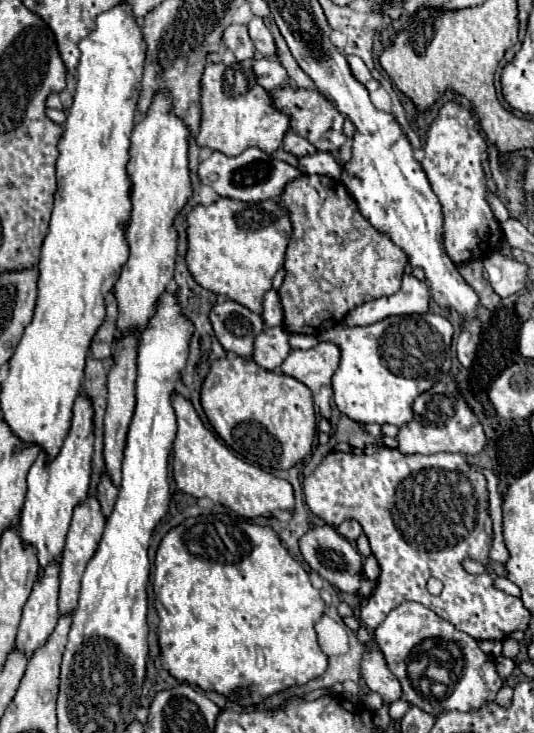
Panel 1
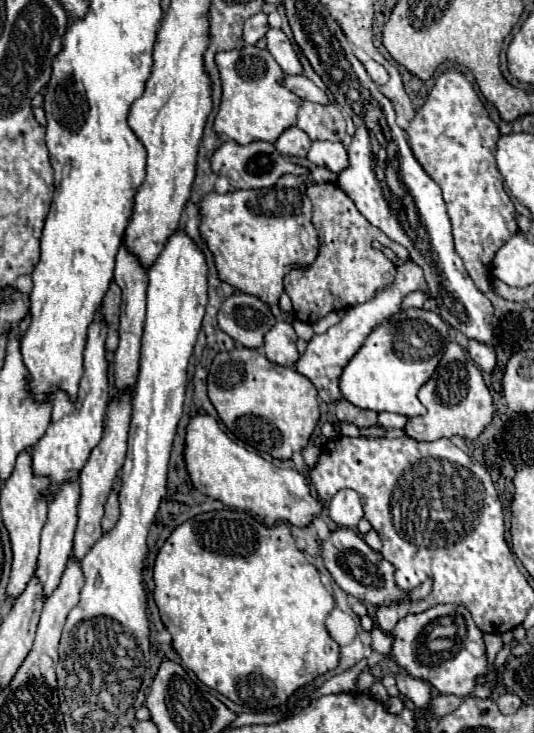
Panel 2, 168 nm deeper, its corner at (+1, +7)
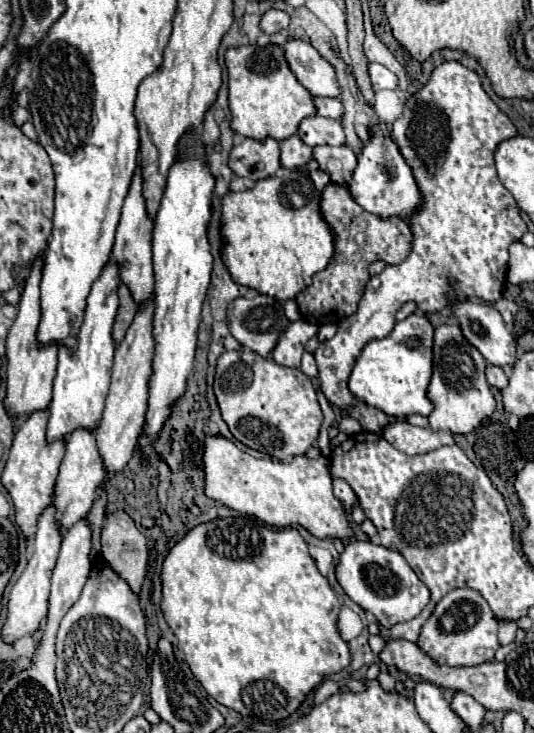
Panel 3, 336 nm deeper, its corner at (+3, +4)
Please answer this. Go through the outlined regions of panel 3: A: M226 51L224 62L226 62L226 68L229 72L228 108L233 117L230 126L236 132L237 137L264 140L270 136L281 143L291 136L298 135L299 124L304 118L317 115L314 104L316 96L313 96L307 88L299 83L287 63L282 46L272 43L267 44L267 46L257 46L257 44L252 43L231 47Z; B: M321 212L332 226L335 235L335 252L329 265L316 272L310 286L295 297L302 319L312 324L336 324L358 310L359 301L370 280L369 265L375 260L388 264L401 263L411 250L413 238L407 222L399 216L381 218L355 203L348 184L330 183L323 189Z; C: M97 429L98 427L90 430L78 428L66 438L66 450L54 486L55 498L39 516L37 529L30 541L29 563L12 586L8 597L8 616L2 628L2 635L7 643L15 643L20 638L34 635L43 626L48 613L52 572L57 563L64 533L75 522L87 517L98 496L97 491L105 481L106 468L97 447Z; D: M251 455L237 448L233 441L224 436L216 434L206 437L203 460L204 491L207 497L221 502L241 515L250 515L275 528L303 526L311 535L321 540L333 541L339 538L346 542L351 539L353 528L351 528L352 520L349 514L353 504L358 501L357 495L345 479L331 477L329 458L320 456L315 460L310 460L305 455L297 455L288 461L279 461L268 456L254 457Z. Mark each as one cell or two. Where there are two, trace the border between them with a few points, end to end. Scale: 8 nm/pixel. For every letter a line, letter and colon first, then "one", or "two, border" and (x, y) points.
A: one
B: one
C: two, border (53, 502), (57, 521), (63, 533)
D: two, border (332, 477), (332, 493), (349, 513)

